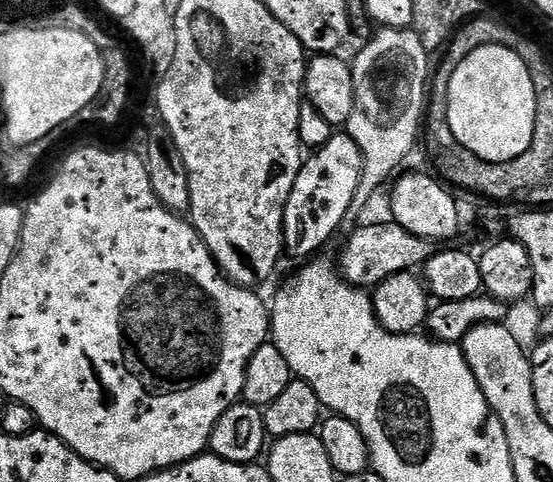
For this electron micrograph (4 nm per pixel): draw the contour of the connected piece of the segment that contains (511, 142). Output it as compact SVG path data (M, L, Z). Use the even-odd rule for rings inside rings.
M481 44L454 69L448 90L448 120L456 139L482 160L511 161L521 156L529 148L537 120L537 92L526 61L510 45Z

